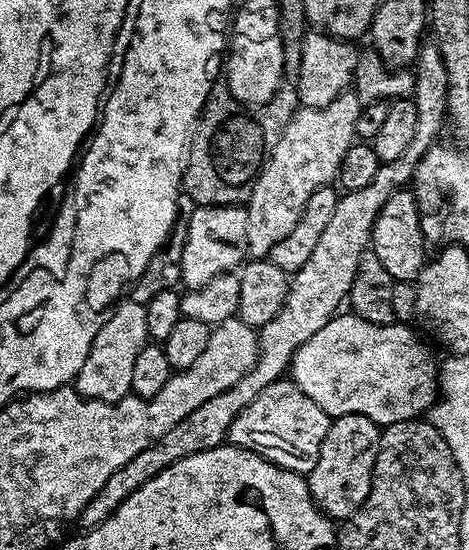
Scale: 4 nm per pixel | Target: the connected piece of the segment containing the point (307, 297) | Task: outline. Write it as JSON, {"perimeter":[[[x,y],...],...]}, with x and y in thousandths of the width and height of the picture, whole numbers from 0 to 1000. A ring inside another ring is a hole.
{"perimeter":[[[908,76],[898,82],[878,136],[878,180],[891,213],[872,267],[844,291],[812,296],[804,318],[778,340],[763,342],[757,349],[736,347],[719,362],[712,387],[704,393],[684,435],[676,438],[676,449],[661,458],[659,471],[616,511],[601,567],[593,567],[571,589],[552,595],[542,669],[490,705],[482,705],[482,713],[465,713],[465,720],[454,720],[448,727],[439,727],[439,735],[414,742],[414,749],[405,749],[397,764],[380,764],[380,771],[371,771],[371,778],[362,778],[354,793],[320,807],[320,815],[294,822],[294,829],[286,829],[277,844],[260,844],[260,851],[252,851],[252,858],[243,858],[243,865],[235,865],[235,873],[226,873],[226,880],[209,887],[200,909],[192,909],[183,924],[175,924],[166,944],[173,965],[192,965],[226,947],[260,916],[260,909],[294,895],[294,887],[303,887],[311,873],[337,865],[337,858],[362,851],[362,844],[397,829],[414,829],[433,818],[480,809],[490,778],[507,755],[539,731],[561,705],[571,705],[578,696],[595,693],[608,682],[620,667],[631,636],[652,618],[661,618],[661,613],[691,595],[731,558],[727,553],[740,547],[748,531],[768,465],[791,445],[795,407],[802,405],[806,385],[844,344],[859,344],[876,333],[889,298],[913,271],[932,260],[934,244],[951,225],[955,147],[949,113],[930,78]]]}

